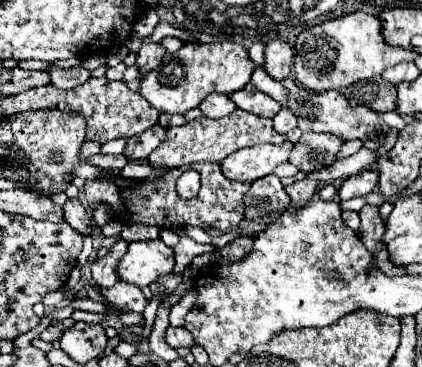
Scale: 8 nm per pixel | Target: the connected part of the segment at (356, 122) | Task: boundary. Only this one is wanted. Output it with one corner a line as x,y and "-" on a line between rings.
286,78
286,82
282,82
282,86
286,86
290,90
290,100
288,100
288,108
294,110
294,114
298,116
298,128
302,132
330,132
342,140
362,140
366,148
370,150
378,150
384,144
384,138
390,130
390,126
370,108
366,106
350,106
340,92
330,90
324,92
322,96
314,96
308,90
302,90
292,78

